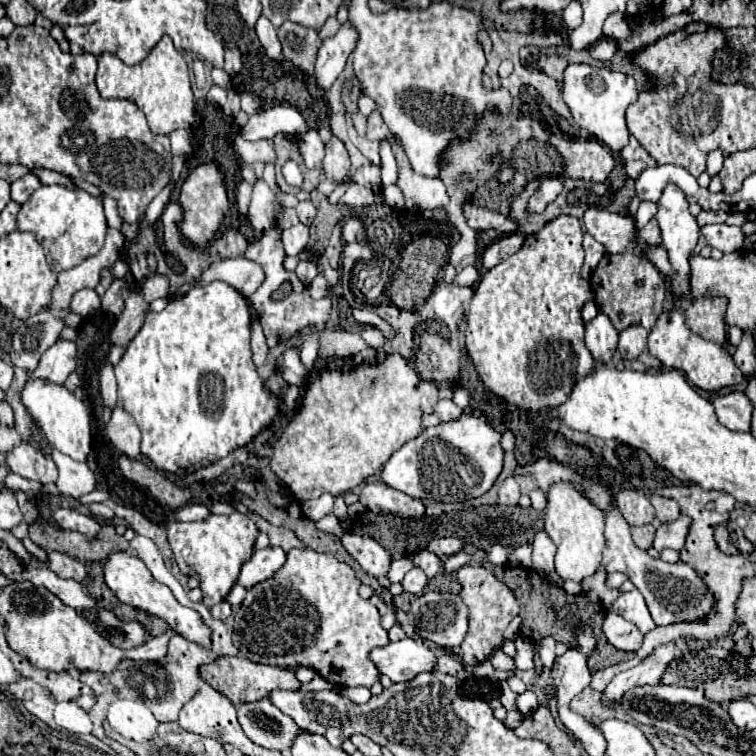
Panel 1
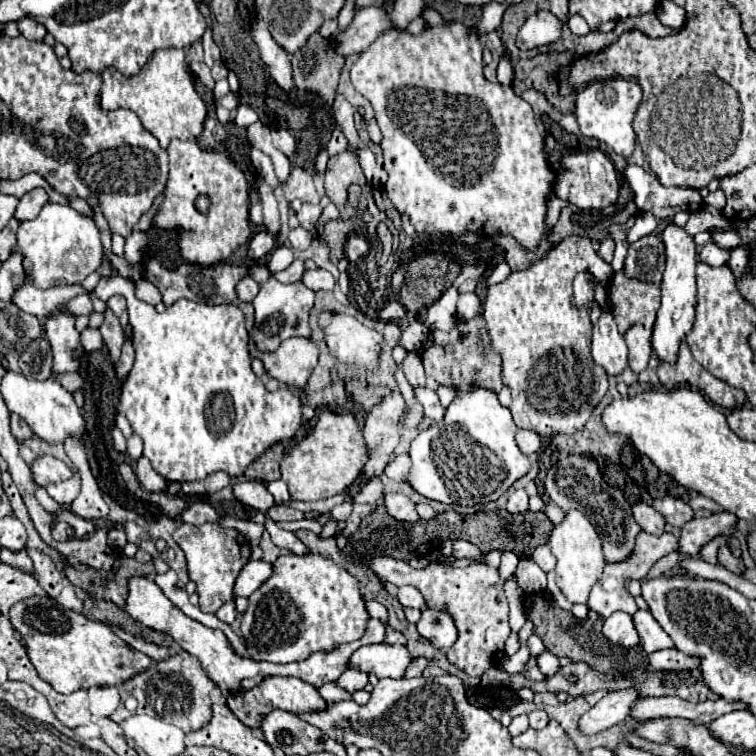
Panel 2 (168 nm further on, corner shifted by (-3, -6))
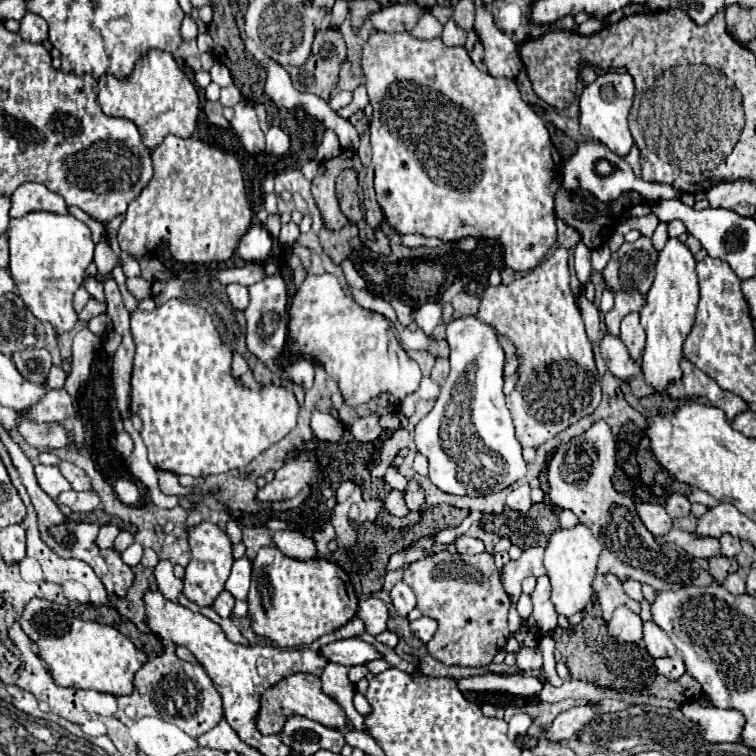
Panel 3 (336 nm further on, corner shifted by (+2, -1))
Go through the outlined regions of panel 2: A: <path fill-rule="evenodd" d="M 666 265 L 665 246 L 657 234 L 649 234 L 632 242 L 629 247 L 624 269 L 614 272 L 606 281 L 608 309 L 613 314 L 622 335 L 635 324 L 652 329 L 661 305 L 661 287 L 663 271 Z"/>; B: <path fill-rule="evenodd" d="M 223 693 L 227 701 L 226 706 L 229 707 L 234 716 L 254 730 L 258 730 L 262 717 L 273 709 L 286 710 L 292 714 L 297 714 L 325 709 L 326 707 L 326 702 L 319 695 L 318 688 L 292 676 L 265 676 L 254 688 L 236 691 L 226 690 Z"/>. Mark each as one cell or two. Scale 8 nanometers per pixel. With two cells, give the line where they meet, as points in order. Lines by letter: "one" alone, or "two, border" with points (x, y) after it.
A: two, border (624, 268), (624, 271), (630, 277), (643, 279), (659, 285)
B: one

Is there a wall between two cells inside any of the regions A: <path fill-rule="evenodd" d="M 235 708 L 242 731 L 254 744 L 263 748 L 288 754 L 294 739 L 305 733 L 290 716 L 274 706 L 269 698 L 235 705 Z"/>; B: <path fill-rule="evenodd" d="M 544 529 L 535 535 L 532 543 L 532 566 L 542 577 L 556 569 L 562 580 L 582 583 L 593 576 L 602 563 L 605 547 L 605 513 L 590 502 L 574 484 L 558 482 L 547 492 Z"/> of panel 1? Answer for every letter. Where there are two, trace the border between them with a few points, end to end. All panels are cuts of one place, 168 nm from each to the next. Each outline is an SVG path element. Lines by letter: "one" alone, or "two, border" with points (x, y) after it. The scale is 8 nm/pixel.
A: one
B: two, border (543, 530), (555, 545), (555, 568)

